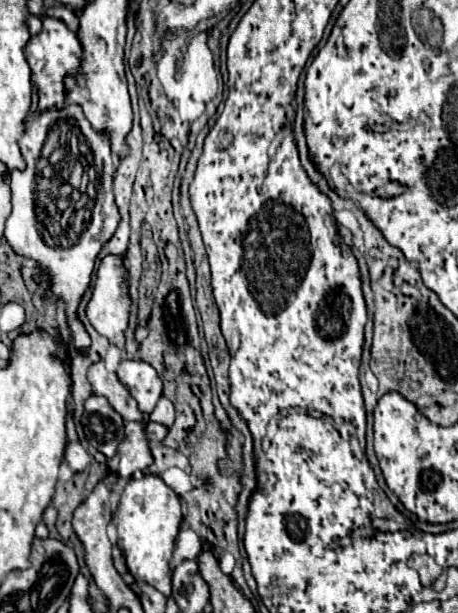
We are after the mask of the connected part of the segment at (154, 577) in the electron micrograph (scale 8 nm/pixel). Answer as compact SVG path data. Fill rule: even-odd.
M145 475L141 479L131 479L125 485L117 507L119 547L123 547L125 551L125 563L131 575L153 585L165 597L171 595L169 559L173 555L173 545L181 527L181 519L181 499L171 487L163 483L161 477Z

